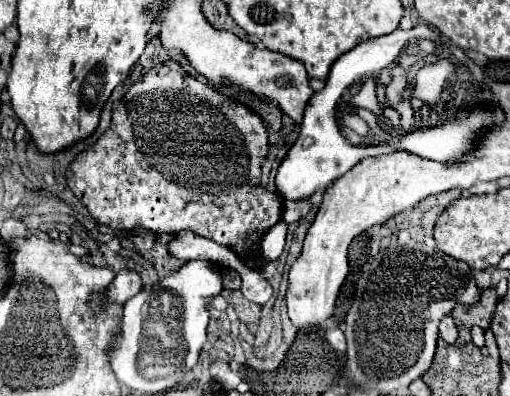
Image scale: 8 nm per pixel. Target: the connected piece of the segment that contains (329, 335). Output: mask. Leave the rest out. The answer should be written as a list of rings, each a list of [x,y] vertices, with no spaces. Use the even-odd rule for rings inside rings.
[[[338,327],[326,331],[326,341],[328,341],[338,353],[344,353],[344,351],[346,351],[346,339],[344,339],[344,333],[342,333]]]

